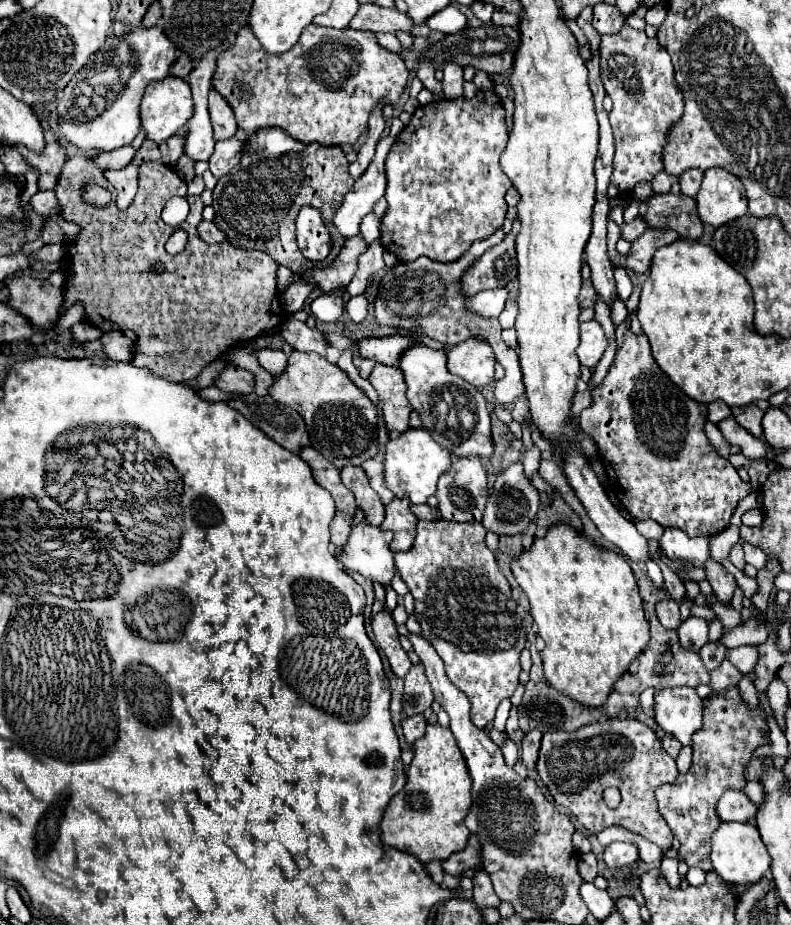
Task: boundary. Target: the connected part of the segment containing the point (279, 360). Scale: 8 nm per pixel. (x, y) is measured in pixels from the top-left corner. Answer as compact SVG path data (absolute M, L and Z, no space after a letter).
M262 349L256 351L256 357L262 363L262 367L268 369L274 377L278 377L288 367L288 359L280 349Z

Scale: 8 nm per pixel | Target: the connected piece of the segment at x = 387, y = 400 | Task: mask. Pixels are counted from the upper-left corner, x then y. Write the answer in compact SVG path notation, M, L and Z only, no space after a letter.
M376 363L376 367L372 369L368 379L380 395L386 427L392 433L402 433L402 431L410 429L408 421L410 421L412 407L406 399L406 383L404 383L402 371L398 367L388 367L388 365Z

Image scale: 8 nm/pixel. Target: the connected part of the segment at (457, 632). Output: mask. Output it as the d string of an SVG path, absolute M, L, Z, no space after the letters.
M418 521L416 541L410 551L394 553L396 569L408 585L414 603L416 619L422 627L422 635L434 645L446 665L446 675L454 687L458 687L472 703L470 719L476 727L484 729L492 723L496 707L502 699L512 697L520 675L520 651L526 643L522 619L516 613L516 601L512 597L510 583L498 569L496 557L484 543L486 529L482 523L456 523L456 521Z

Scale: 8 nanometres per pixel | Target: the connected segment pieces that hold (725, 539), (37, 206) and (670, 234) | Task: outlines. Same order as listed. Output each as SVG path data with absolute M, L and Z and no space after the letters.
M746 496L738 503L738 507L730 519L730 525L724 530L724 533L720 533L716 537L710 537L710 559L712 561L722 563L730 555L732 545L740 539L740 528L742 526L741 516L749 509L749 506Z
M38 191L36 195L30 197L30 205L44 219L60 215L60 205L56 205L54 191Z
M648 229L648 233L644 233L644 237L640 237L632 243L630 253L624 257L624 267L632 269L634 273L648 271L654 253L660 247L670 245L678 239L680 239L680 235L672 229Z

